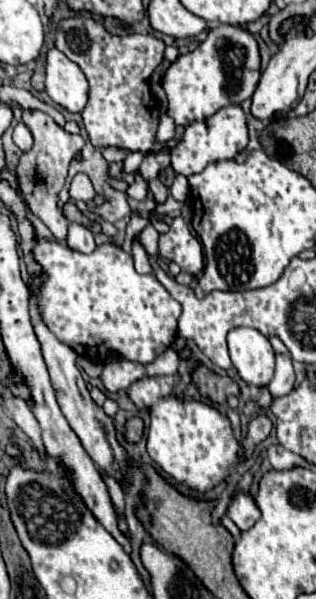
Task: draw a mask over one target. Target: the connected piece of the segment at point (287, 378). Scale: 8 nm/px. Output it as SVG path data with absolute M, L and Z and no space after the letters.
M276 354L276 372L274 372L272 382L268 384L272 398L286 396L294 388L294 380L296 380L296 374L294 374L290 358Z

